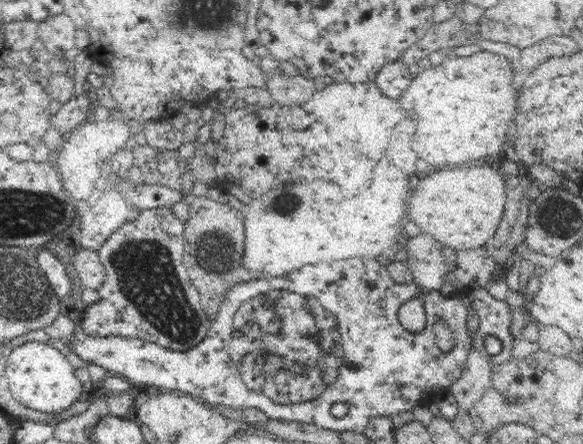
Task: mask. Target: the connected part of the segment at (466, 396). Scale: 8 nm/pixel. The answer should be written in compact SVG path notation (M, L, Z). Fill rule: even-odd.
M471 351L459 378L451 384L448 394L455 396L453 401L457 402L458 412L467 413L489 386L493 364L490 363L489 368L485 364L487 359L483 358L480 351Z

